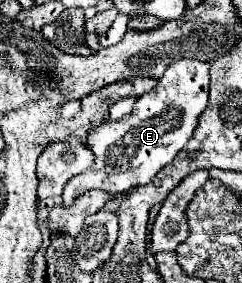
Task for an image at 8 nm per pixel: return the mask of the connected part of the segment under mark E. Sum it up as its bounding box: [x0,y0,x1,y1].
[62,59,210,209]

